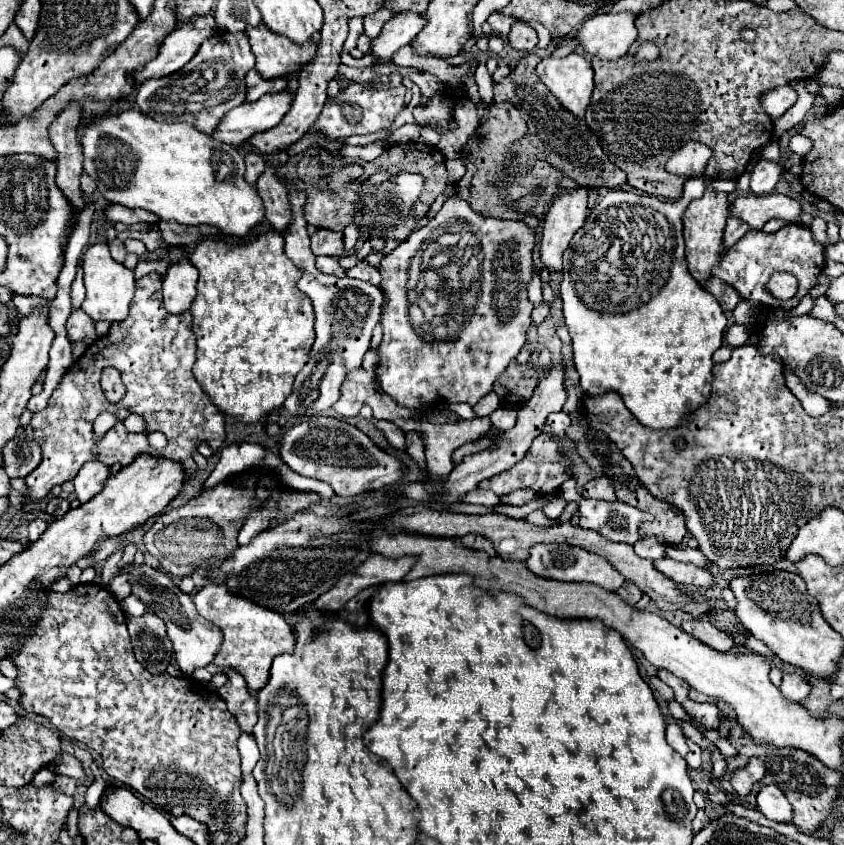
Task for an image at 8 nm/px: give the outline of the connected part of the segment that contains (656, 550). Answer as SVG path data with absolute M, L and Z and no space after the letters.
M655 537L639 539L633 547L637 549L637 555L641 555L641 557L651 557L651 559L665 557L665 545L659 543Z

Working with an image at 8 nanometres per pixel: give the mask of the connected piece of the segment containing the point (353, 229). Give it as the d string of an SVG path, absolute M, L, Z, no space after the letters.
M351 223L349 227L345 227L345 247L347 249L353 249L355 247L355 243L357 243L357 239L359 239L359 225L357 223Z

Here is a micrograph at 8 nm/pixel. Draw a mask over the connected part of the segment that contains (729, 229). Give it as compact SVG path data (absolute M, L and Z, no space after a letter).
M729 215L727 219L727 227L725 227L725 235L723 235L723 245L725 245L725 251L721 255L725 255L745 233L749 231L749 225L741 225L739 219L735 219L733 215Z

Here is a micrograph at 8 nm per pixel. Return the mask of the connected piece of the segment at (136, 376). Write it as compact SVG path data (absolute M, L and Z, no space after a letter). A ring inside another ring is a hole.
M151 273L139 279L129 317L125 321L113 323L111 331L105 337L99 337L87 347L87 351L61 377L57 389L49 399L49 405L41 413L33 413L31 423L25 427L25 433L33 437L43 449L41 465L29 473L29 477L25 477L25 503L41 503L55 485L75 479L83 463L95 459L91 453L95 445L93 421L101 411L111 411L117 417L117 423L99 441L97 461L105 465L129 465L141 453L155 453L159 457L179 461L185 467L187 477L191 477L197 469L191 457L197 443L205 441L215 451L225 441L223 415L213 405L213 401L209 401L209 395L193 377L193 363L195 337L191 329L191 313L187 311L183 315L171 315L165 311L159 273ZM105 367L115 367L127 387L127 395L117 405L111 405L105 399L99 385L101 371ZM129 413L141 415L145 419L145 431L127 431L123 421L129 417ZM151 431L161 431L167 437L167 447L161 453L149 447L147 435Z

